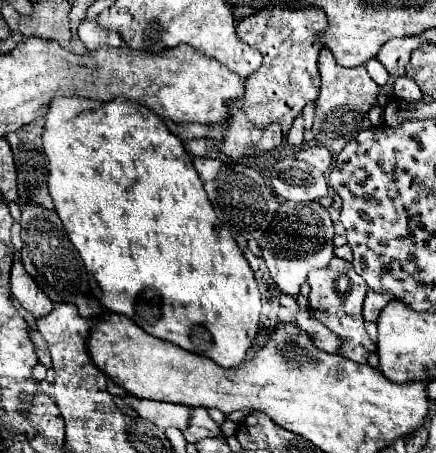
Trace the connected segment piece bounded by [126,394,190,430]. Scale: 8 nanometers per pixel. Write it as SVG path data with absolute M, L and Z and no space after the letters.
M128 394L126 396L128 406L132 406L144 420L150 420L152 424L156 424L158 428L186 428L188 426L188 406L184 404L170 404L170 402L160 402L160 400L146 400L146 398L138 398Z

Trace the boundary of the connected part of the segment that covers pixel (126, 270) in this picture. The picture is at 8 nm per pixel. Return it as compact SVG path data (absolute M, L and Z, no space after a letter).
M120 96L112 102L54 98L48 104L42 144L50 164L48 188L56 214L84 260L92 292L102 306L128 316L154 338L206 354L222 368L240 366L260 328L258 282L234 236L214 214L192 158L162 118Z

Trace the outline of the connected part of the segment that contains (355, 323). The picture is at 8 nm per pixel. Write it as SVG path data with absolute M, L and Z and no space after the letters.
M333 256L330 260L330 266L308 272L308 284L310 284L308 300L310 300L312 316L316 320L320 320L324 326L328 326L342 340L340 354L350 358L350 360L356 360L356 362L366 362L368 354L374 352L376 346L364 330L362 302L364 302L364 296L368 290L364 278L356 274L356 270L352 268L350 262Z

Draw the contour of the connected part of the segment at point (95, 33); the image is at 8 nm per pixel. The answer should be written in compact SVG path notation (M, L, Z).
M96 18L82 20L78 26L78 36L86 44L88 50L96 50L102 44L108 44L108 46L122 46L124 44L124 40L118 36L118 32L100 28L100 24L96 24Z

